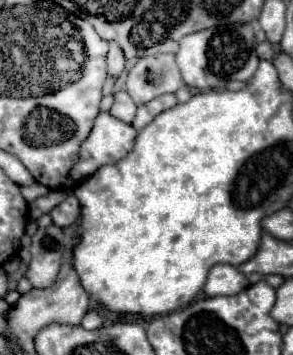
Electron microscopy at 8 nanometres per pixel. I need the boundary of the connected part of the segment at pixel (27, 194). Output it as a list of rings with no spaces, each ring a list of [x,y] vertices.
[[[35,182],[31,186],[22,187],[21,194],[27,202],[31,202],[41,196],[45,196],[50,192],[50,189],[41,185],[40,183]]]

